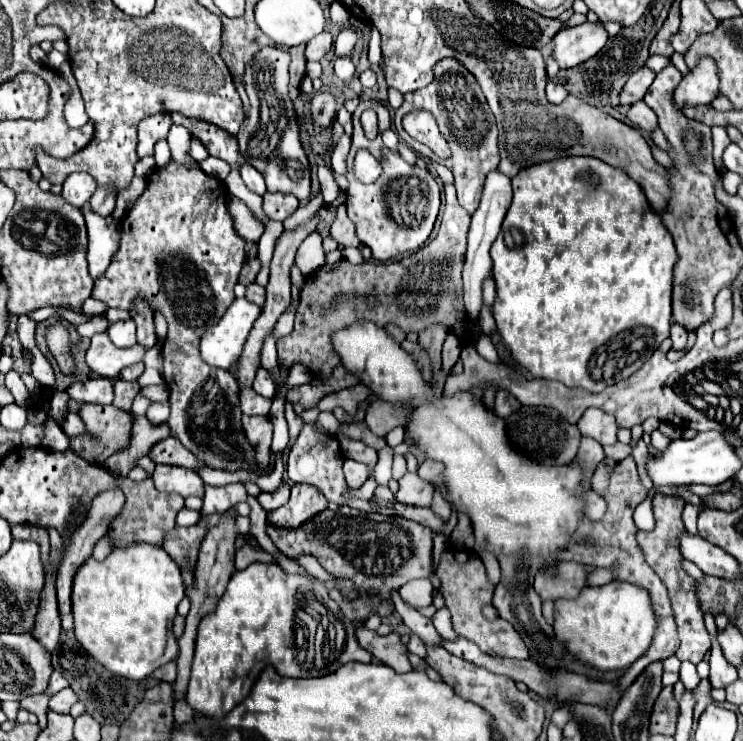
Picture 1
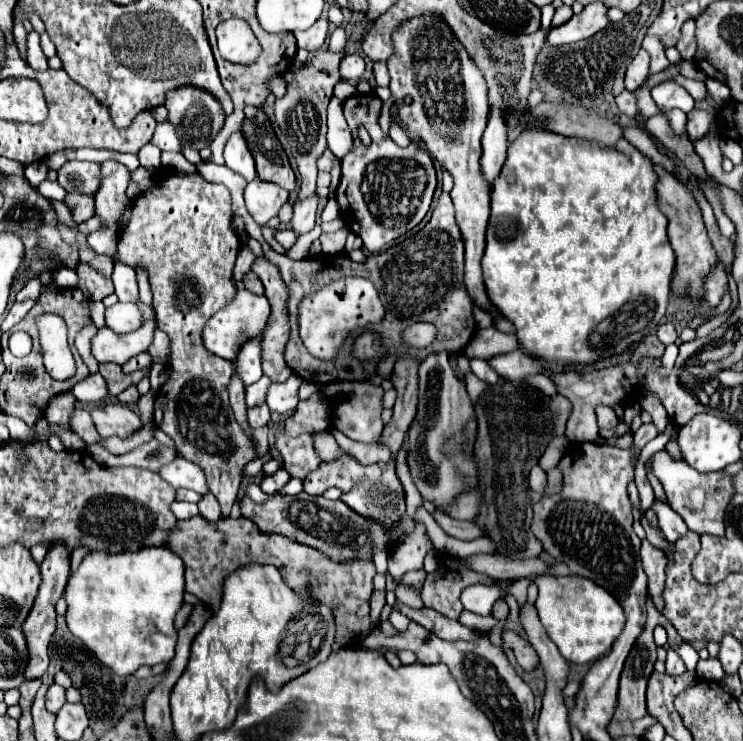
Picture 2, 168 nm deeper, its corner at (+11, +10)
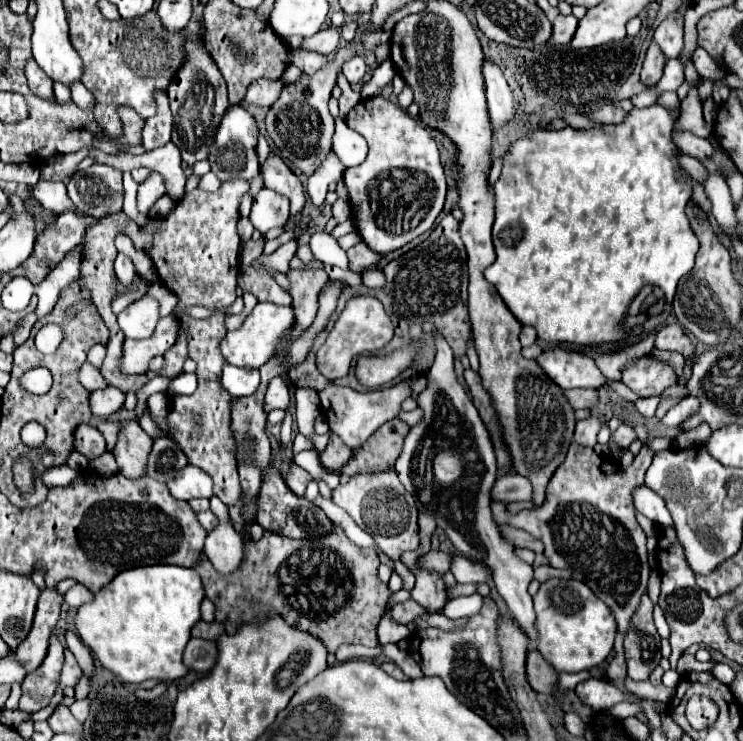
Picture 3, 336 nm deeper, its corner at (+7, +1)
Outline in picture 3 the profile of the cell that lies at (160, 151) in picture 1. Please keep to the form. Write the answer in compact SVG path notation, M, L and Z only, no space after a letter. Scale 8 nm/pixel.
M153 172L145 182L139 184L139 194L137 194L137 206L143 214L151 210L151 206L165 194L165 182L161 174Z

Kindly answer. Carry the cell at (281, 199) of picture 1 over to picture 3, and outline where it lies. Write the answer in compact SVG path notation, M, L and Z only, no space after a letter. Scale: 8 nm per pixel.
M261 190L253 198L251 222L261 232L267 234L271 228L281 228L289 218L289 200L273 190Z

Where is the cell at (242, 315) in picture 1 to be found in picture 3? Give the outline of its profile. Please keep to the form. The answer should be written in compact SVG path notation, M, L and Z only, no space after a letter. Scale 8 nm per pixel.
M259 302L253 310L253 314L249 314L243 322L243 326L235 332L229 332L225 336L225 340L221 342L221 352L225 356L225 360L229 364L235 366L251 366L251 368L261 368L277 350L277 346L281 344L283 338L289 336L289 332L293 330L293 322L295 322L295 314L291 306L279 306L279 304L271 304L271 302Z

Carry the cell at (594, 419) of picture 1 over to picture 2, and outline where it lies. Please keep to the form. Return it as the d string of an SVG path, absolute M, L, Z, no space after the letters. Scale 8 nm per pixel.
M599 405L597 407L597 423L599 423L601 429L613 429L619 423L619 419L617 419L617 415L615 415L615 411L611 407Z

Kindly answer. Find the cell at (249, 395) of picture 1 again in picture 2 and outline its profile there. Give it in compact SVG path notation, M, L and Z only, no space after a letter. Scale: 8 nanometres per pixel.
M263 375L257 383L253 383L253 385L249 385L245 389L247 391L247 397L245 397L247 407L255 407L255 405L263 405L265 403L265 391L267 391L269 383L271 383L271 379Z

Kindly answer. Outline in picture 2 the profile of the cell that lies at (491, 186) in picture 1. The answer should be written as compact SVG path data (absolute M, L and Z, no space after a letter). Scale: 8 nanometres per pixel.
M491 109L489 113L489 123L483 133L483 155L481 155L481 171L487 181L487 185L493 189L503 163L505 163L505 153L507 153L507 125L505 119L501 117L499 109Z

